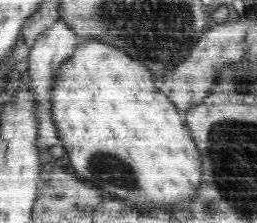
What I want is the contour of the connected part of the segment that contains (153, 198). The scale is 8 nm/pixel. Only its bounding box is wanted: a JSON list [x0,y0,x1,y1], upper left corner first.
[52,40,203,205]

